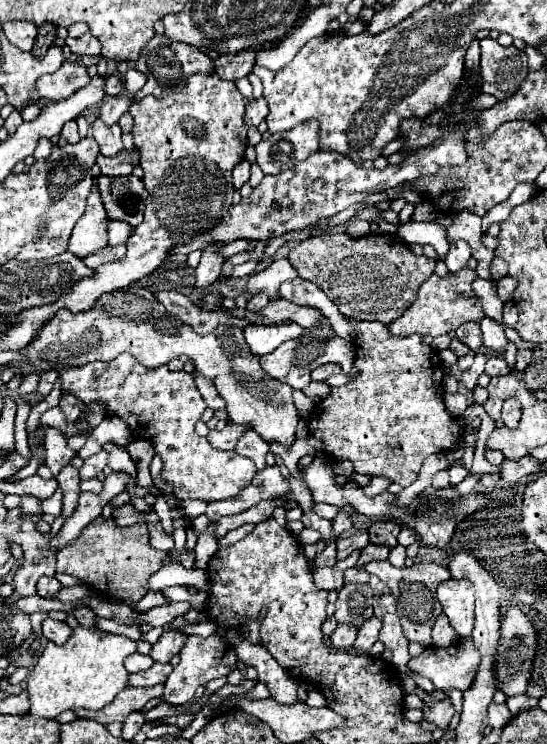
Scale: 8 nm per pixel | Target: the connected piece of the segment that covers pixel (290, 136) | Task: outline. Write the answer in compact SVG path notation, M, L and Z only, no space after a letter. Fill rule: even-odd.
M317 121L297 125L291 133L275 133L257 147L257 165L265 175L277 175L291 169L317 151Z

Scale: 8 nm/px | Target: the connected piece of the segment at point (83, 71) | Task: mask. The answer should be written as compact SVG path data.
M67 61L61 65L57 73L41 77L41 81L37 81L37 89L45 101L59 101L59 99L71 97L89 81L91 77L87 73L87 67Z

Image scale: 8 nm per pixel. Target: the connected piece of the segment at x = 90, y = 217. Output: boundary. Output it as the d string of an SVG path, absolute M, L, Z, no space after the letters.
M93 185L87 197L87 209L69 237L69 251L77 257L87 257L103 249L105 245L107 245L107 213L103 209L97 187Z

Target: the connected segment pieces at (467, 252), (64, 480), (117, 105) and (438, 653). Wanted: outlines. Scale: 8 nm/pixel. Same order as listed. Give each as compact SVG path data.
M453 241L445 257L445 265L451 273L457 273L463 267L467 267L469 259L471 259L471 247L467 245L467 241Z
M65 465L59 475L55 477L59 487L63 489L63 511L61 511L61 517L69 517L75 509L77 509L77 499L79 499L79 471L71 465Z
M117 95L117 97L107 97L103 105L99 107L99 119L105 125L115 125L123 113L129 111L129 97Z
M459 641L449 649L427 647L421 655L413 657L407 667L413 675L431 679L435 689L467 691L479 667L479 653L473 641Z

